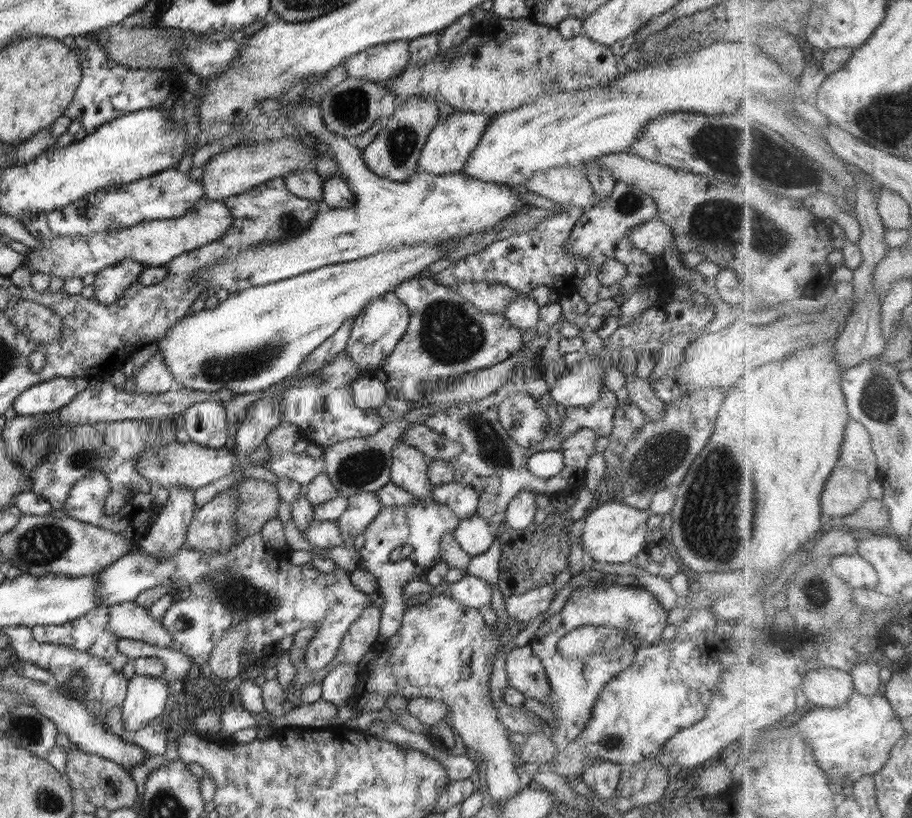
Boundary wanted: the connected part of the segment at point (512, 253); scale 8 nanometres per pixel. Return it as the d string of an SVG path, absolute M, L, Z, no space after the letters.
M570 205L563 213L552 213L538 221L532 230L498 239L484 250L461 258L454 266L433 274L432 278L440 285L454 288L460 283L484 282L508 286L521 294L528 294L538 286L552 288L561 294L575 292L587 276L588 264L584 260L570 258L564 252L564 245L584 212L582 207Z

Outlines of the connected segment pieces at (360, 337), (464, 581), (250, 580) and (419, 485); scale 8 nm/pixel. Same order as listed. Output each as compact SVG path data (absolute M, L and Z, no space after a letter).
M393 292L386 293L376 300L372 300L366 309L356 318L352 325L351 335L348 339L346 351L353 361L357 362L360 372L371 375L383 365L385 358L394 350L397 342L409 325L408 308L395 296Z
M464 574L463 578L454 583L446 583L441 589L450 589L450 596L464 606L483 611L491 604L492 587L481 578Z
M258 532L256 534L251 534L246 539L242 539L240 542L237 542L232 548L229 548L226 552L220 554L219 552L198 552L188 546L177 550L174 554L167 554L165 558L154 558L149 554L146 554L144 551L139 550L138 553L131 553L121 556L116 562L110 563L110 566L103 568L97 574L97 595L101 598L101 601L107 607L114 606L116 604L122 604L125 602L132 602L136 600L136 597L145 590L154 588L156 585L162 583L173 582L173 588L169 588L169 592L177 592L176 600L172 605L168 608L168 610L164 613L162 618L163 625L170 631L170 634L173 638L173 646L172 648L176 651L183 652L187 654L191 660L194 662L195 667L198 667L202 664L206 664L209 662L209 658L212 652L212 649L215 647L215 644L221 639L221 636L230 628L235 627L239 622L246 621L248 622L248 630L245 645L243 646L243 650L241 650L241 655L246 654L250 651L255 653L262 653L262 656L266 656L266 654L270 654L272 650L275 650L276 653L280 652L279 640L284 638L285 636L294 636L298 630L302 630L302 628L316 628L316 634L308 643L306 647L306 664L307 668L312 672L316 672L320 674L320 670L322 670L330 660L335 657L336 651L340 646L342 637L344 633L349 629L349 626L364 612L369 606L372 606L372 601L369 601L368 594L357 589L354 584L352 584L352 580L350 579L351 573L344 569L338 569L335 572L331 573L322 573L316 570L312 564L307 563L305 565L294 565L288 561L289 551L281 550L278 548L273 548L269 544L264 542L264 539L261 537L261 534Z
M399 441L391 450L390 478L418 500L429 499L434 485L427 475L427 456L416 447Z

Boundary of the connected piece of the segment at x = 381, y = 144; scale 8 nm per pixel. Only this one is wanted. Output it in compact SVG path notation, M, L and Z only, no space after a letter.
M413 96L407 101L396 103L395 111L386 119L381 131L366 147L361 148L365 165L378 176L391 181L406 182L417 172L417 160L430 131L442 118L439 103L432 98Z

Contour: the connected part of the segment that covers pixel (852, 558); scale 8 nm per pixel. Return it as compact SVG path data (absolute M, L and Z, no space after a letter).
M860 553L838 555L827 561L853 588L876 589L880 582L878 569Z

